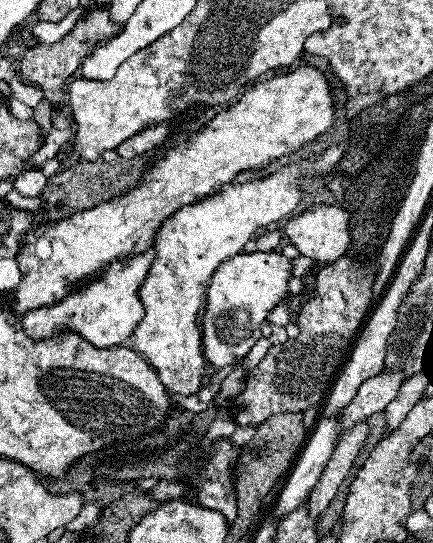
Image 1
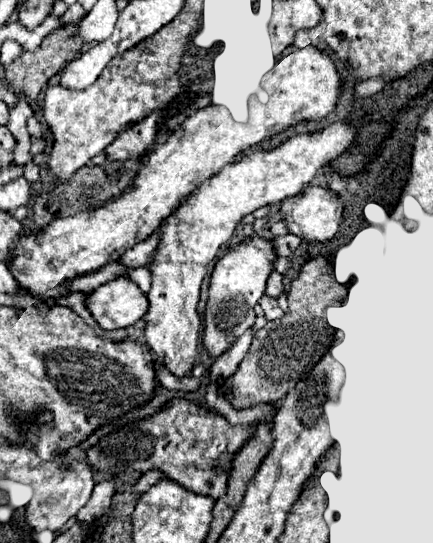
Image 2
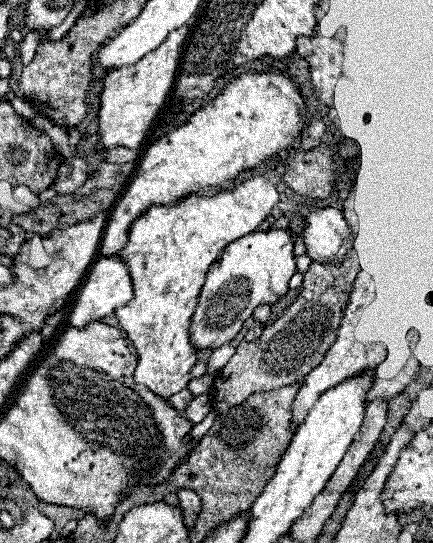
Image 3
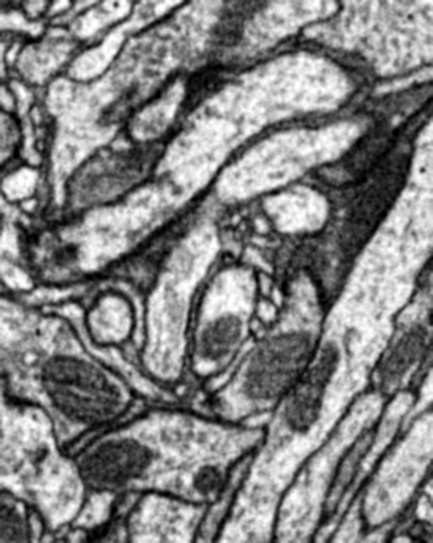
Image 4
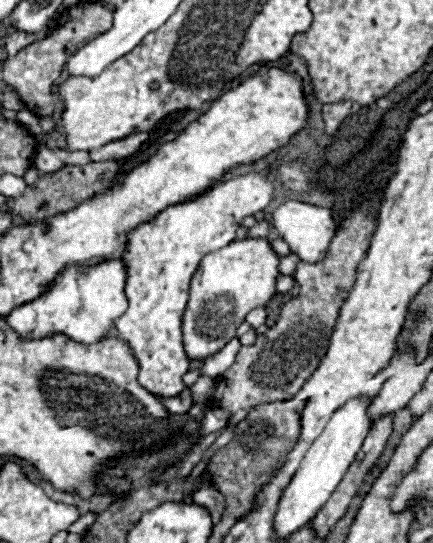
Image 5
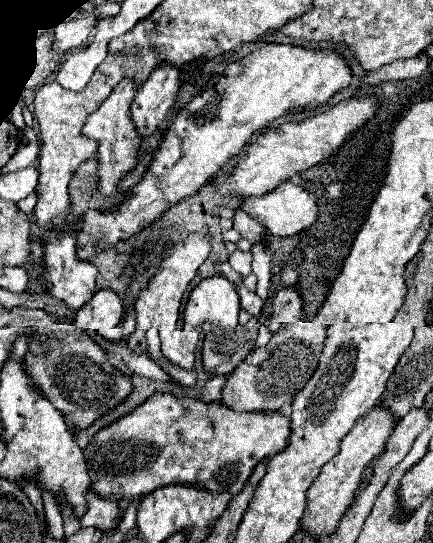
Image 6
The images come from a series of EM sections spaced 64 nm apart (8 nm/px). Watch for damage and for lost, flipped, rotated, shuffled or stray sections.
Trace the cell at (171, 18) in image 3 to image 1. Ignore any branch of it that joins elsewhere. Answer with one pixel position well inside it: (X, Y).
(158, 14)

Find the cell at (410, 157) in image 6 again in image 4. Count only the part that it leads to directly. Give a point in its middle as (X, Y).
(357, 329)

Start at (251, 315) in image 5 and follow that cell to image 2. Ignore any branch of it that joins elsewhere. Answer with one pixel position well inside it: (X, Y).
(275, 288)

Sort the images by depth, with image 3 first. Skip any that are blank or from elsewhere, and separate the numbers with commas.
3, 5, 1, 2, 4, 6

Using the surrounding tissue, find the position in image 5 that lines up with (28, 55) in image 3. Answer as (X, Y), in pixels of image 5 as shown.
(9, 56)

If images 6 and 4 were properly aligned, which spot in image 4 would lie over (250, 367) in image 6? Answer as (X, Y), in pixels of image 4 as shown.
(238, 371)

